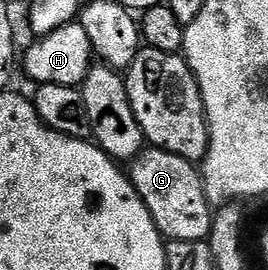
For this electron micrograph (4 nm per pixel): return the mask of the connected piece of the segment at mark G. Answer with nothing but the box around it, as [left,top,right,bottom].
[130,147,214,241]

